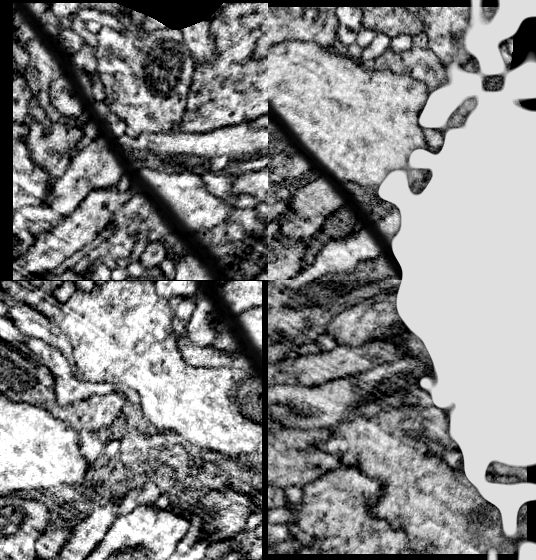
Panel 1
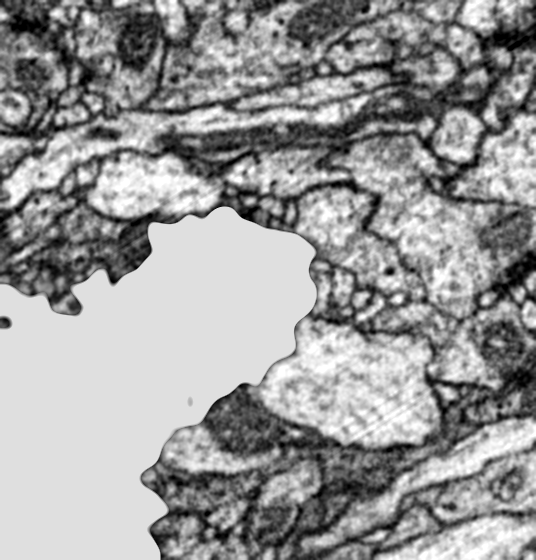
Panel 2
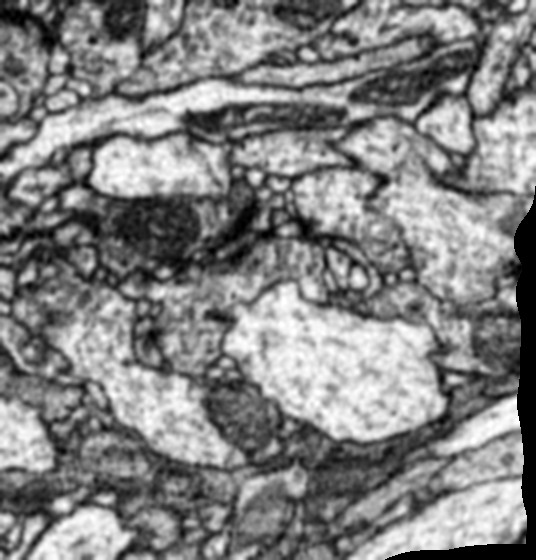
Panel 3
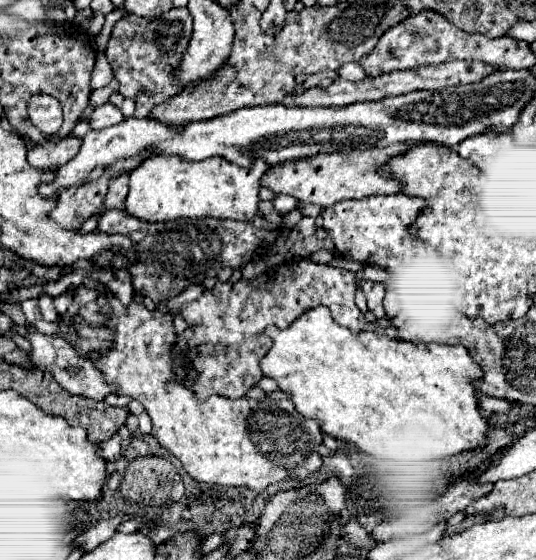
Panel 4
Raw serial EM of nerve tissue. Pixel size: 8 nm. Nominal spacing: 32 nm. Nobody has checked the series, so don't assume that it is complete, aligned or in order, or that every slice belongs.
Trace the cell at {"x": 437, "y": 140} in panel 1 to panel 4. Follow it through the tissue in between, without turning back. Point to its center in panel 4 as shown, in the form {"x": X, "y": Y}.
{"x": 489, "y": 406}

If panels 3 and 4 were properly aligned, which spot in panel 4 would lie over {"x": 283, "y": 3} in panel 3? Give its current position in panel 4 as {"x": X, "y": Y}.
{"x": 328, "y": 23}

